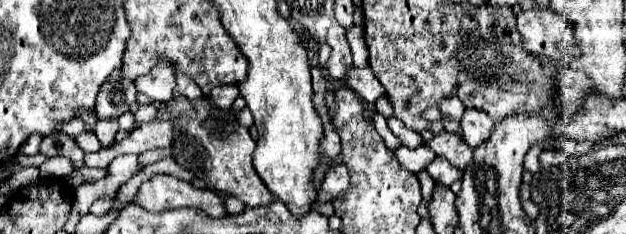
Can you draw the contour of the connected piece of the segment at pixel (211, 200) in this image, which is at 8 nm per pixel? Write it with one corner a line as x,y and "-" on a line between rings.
156,175
142,183
138,201
148,211
168,211
170,207
198,207
206,215
224,215
224,199
208,189
196,189
186,181
170,175

